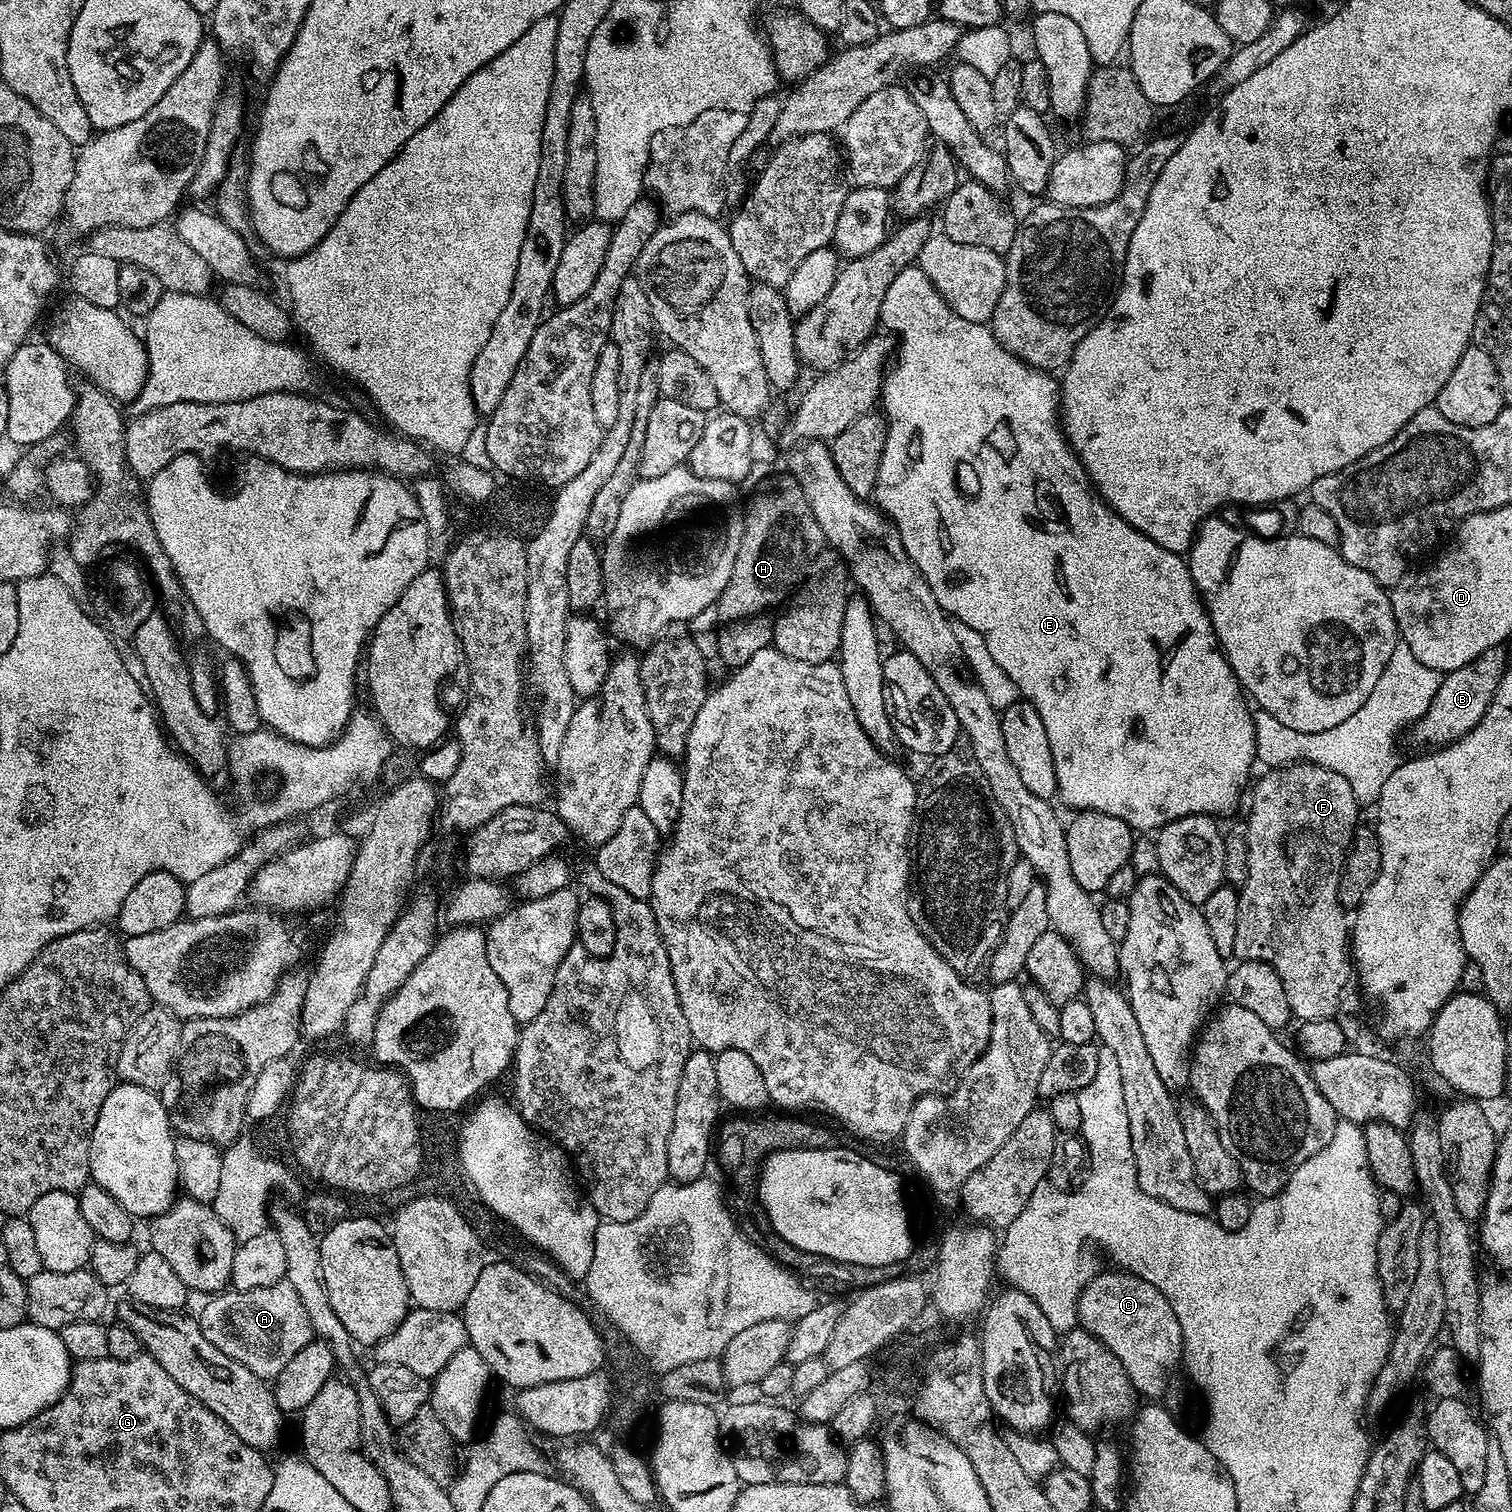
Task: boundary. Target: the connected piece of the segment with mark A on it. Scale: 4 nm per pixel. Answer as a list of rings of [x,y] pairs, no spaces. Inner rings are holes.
[[[281,1282],[269,1288],[255,1288],[252,1292],[225,1290],[213,1295],[198,1312],[202,1334],[222,1354],[230,1354],[234,1362],[242,1362],[254,1374],[263,1380],[271,1381],[302,1350],[312,1343],[314,1333],[310,1326],[310,1318],[306,1318],[306,1309],[302,1306],[302,1298],[294,1291],[294,1286]]]

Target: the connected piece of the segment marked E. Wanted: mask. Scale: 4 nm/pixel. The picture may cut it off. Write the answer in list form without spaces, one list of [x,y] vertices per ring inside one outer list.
[[[919,266],[902,270],[902,274],[898,274],[898,278],[894,278],[894,282],[890,282],[890,290],[886,290],[886,298],[882,298],[880,324],[883,327],[888,327],[889,329],[885,329],[889,333],[897,334],[896,332],[900,332],[900,340],[898,336],[898,351],[894,356],[895,363],[887,369],[882,381],[882,408],[884,404],[882,412],[888,422],[888,433],[886,434],[886,446],[882,450],[882,466],[878,466],[878,482],[874,493],[875,503],[898,530],[906,554],[914,562],[914,566],[922,574],[922,578],[926,578],[938,606],[942,606],[942,610],[953,621],[966,622],[966,626],[974,626],[974,630],[978,630],[978,634],[984,636],[986,647],[989,648],[991,656],[997,660],[998,666],[1002,666],[1002,670],[1006,670],[1006,674],[1010,674],[1010,682],[1014,682],[1014,686],[1018,686],[1021,697],[1032,701],[1032,705],[1038,710],[1038,715],[1042,718],[1042,726],[1046,726],[1046,738],[1050,738],[1050,754],[1054,754],[1054,774],[1058,778],[1056,791],[1059,799],[1064,799],[1072,807],[1072,810],[1091,810],[1102,814],[1114,814],[1114,818],[1122,818],[1122,822],[1129,824],[1137,833],[1149,832],[1149,834],[1165,828],[1170,822],[1174,822],[1178,818],[1186,818],[1187,816],[1221,818],[1220,816],[1226,815],[1227,812],[1234,811],[1240,804],[1240,795],[1243,794],[1244,787],[1246,787],[1245,792],[1249,787],[1248,775],[1252,772],[1252,764],[1257,763],[1254,722],[1252,721],[1253,709],[1246,699],[1244,689],[1240,687],[1230,662],[1224,656],[1224,651],[1220,649],[1216,631],[1210,622],[1208,612],[1204,608],[1204,599],[1200,597],[1200,592],[1196,589],[1196,583],[1188,569],[1187,559],[1181,553],[1171,552],[1158,546],[1158,542],[1146,538],[1134,526],[1130,526],[1130,522],[1126,522],[1112,508],[1109,508],[1106,501],[1092,487],[1092,482],[1088,479],[1082,462],[1076,456],[1076,452],[1068,445],[1068,438],[1064,434],[1060,413],[1061,389],[1058,387],[1057,377],[1053,373],[1045,372],[1042,368],[1030,366],[1025,360],[1020,360],[1014,354],[1010,354],[1010,350],[1006,350],[996,341],[988,324],[966,322],[966,318],[959,316],[940,297],[938,290],[930,282],[930,278],[926,278],[926,274]]]

